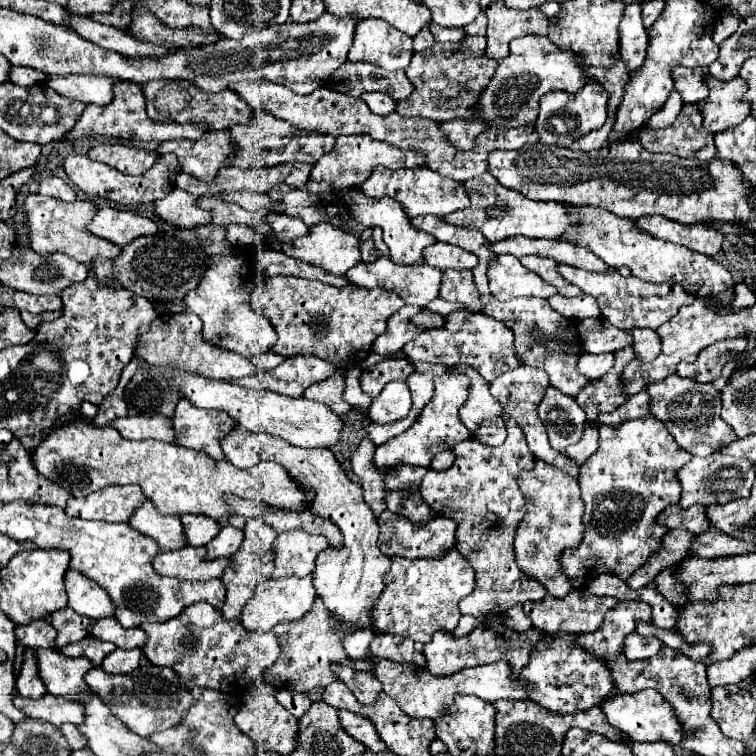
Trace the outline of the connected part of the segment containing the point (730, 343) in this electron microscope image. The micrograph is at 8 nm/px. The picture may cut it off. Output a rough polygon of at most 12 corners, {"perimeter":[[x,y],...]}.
{"perimeter":[[746,338],[716,342],[678,374],[712,382],[722,374],[728,350],[744,352]]}

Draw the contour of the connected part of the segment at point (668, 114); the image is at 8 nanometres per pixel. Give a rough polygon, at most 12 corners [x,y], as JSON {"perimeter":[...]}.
{"perimeter":[[676,90],[660,112],[648,120],[650,128],[666,128],[676,120],[682,104]]}

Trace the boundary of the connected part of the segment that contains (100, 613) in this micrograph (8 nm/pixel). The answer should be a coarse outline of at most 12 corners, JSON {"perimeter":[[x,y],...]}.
{"perimeter":[[66,572],[68,608],[92,620],[114,616],[108,592]]}

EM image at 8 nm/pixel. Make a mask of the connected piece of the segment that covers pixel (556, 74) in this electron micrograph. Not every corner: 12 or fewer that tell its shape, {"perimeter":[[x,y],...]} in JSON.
{"perimeter":[[544,36],[512,40],[472,118],[440,122],[456,150],[484,126],[536,122],[544,94],[586,84]]}

